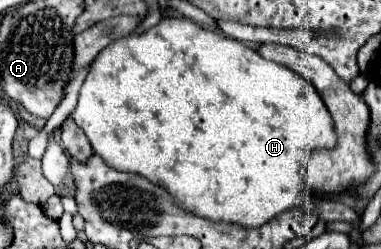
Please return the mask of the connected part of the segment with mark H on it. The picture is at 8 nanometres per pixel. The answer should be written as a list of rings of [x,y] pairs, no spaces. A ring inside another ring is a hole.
[[[166,17],[156,27],[148,29],[140,35],[130,33],[126,37],[120,37],[110,47],[100,51],[100,55],[96,55],[96,59],[90,63],[88,75],[86,75],[80,95],[78,95],[78,105],[72,111],[72,119],[90,139],[94,153],[98,153],[110,167],[116,167],[118,171],[140,173],[146,179],[152,179],[152,183],[160,183],[162,187],[172,191],[172,195],[178,197],[178,203],[184,209],[188,209],[196,215],[204,215],[206,219],[212,219],[212,221],[220,219],[220,221],[240,223],[240,225],[248,225],[248,227],[264,225],[266,221],[274,219],[278,213],[282,213],[286,209],[306,205],[308,189],[304,189],[302,179],[300,179],[300,163],[308,157],[308,153],[312,149],[334,147],[334,143],[336,143],[332,117],[330,117],[326,105],[322,103],[318,91],[312,87],[312,83],[308,83],[300,75],[296,75],[292,69],[264,59],[258,51],[254,51],[246,43],[224,37],[218,31],[200,27],[192,19],[186,19],[186,17],[182,17],[182,19],[180,17]]]

